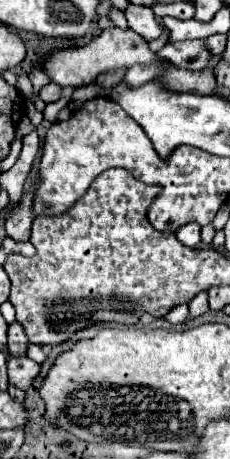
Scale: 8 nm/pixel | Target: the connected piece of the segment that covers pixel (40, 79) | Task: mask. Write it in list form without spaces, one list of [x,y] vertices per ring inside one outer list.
[[[35,66],[33,70],[31,70],[31,74],[29,74],[29,78],[31,78],[31,82],[33,82],[33,90],[35,90],[35,96],[37,96],[37,92],[39,92],[39,88],[41,86],[45,86],[45,84],[49,84],[51,80],[43,74],[43,70],[39,68],[39,66]]]

